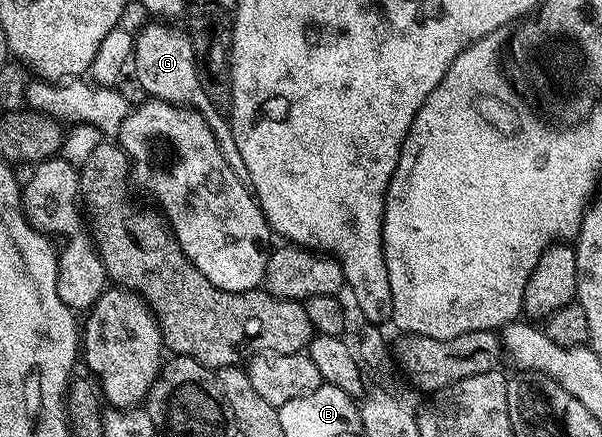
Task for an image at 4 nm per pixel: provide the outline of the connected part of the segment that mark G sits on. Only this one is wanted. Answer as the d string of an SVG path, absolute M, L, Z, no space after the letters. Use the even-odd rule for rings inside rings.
M150 21L150 24L134 35L134 54L132 56L132 75L147 92L149 98L162 99L166 103L177 103L187 109L193 109L206 120L216 137L216 145L220 145L220 153L224 153L224 161L244 181L249 180L248 165L244 165L244 157L240 157L240 149L236 149L236 137L232 137L232 129L227 116L222 115L208 101L208 93L202 88L203 76L200 74L198 59L194 55L194 44L189 34L181 30L169 31L162 21ZM182 34L182 35L181 35Z

